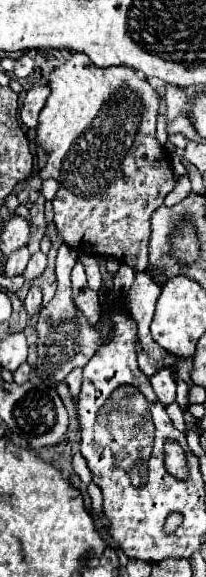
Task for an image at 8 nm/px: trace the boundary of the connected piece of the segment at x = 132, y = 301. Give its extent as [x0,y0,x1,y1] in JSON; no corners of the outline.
[127,273,165,361]

